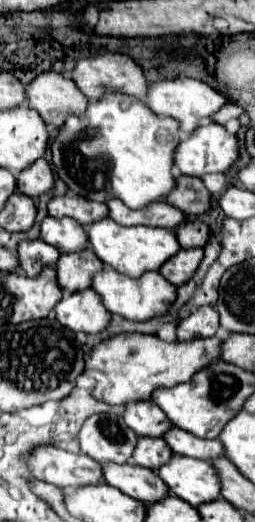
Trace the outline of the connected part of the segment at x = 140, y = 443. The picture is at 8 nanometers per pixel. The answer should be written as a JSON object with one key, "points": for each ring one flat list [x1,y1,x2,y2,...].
{"points":[[141,436,141,438,137,438,137,446,133,450,131,462,145,466,145,468,151,468,151,470,157,470,171,456,173,456,173,450,165,444,165,440]]}

